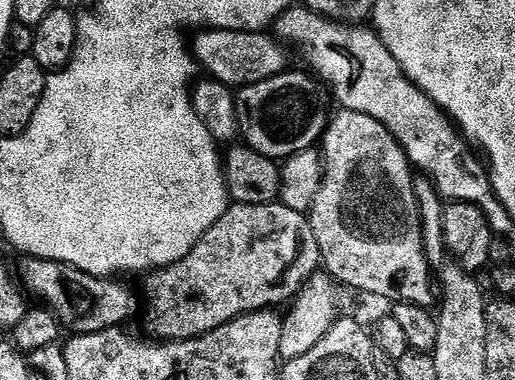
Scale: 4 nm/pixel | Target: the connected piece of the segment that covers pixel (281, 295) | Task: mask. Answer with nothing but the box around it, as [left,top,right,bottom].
[143,200,322,342]

